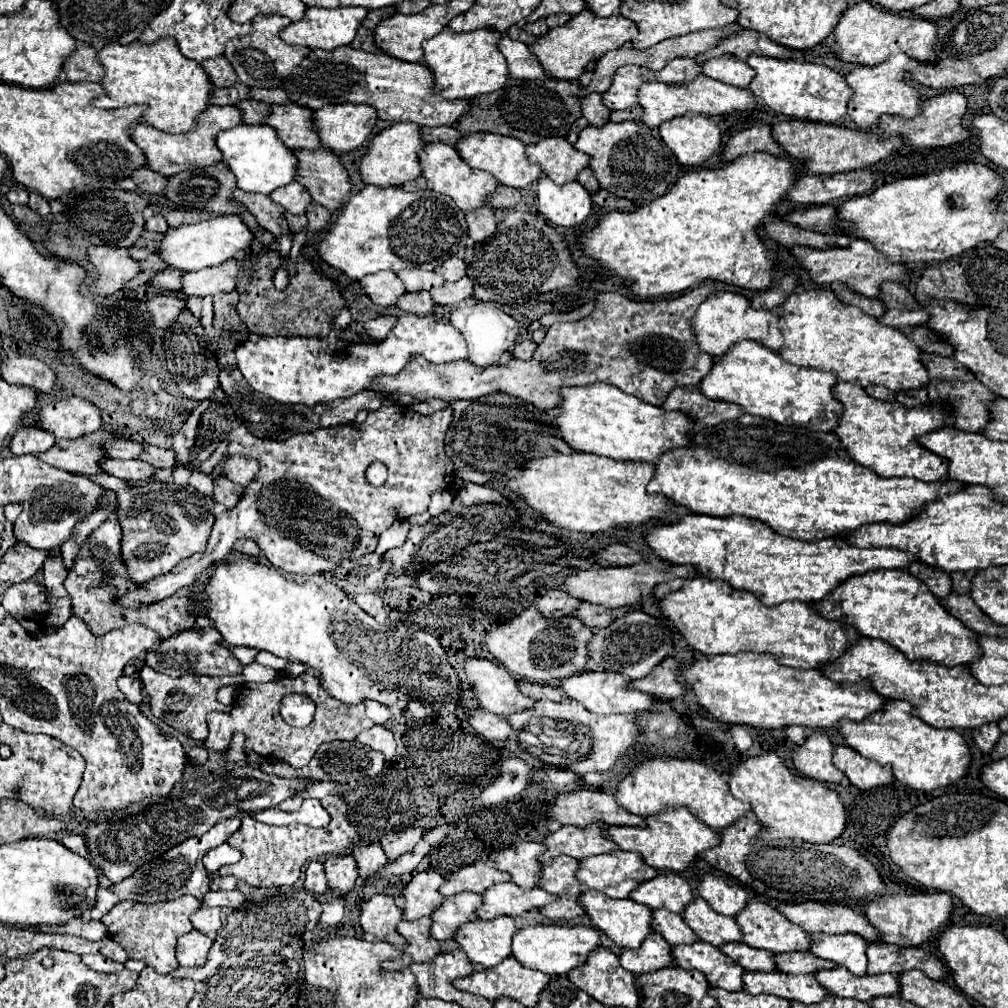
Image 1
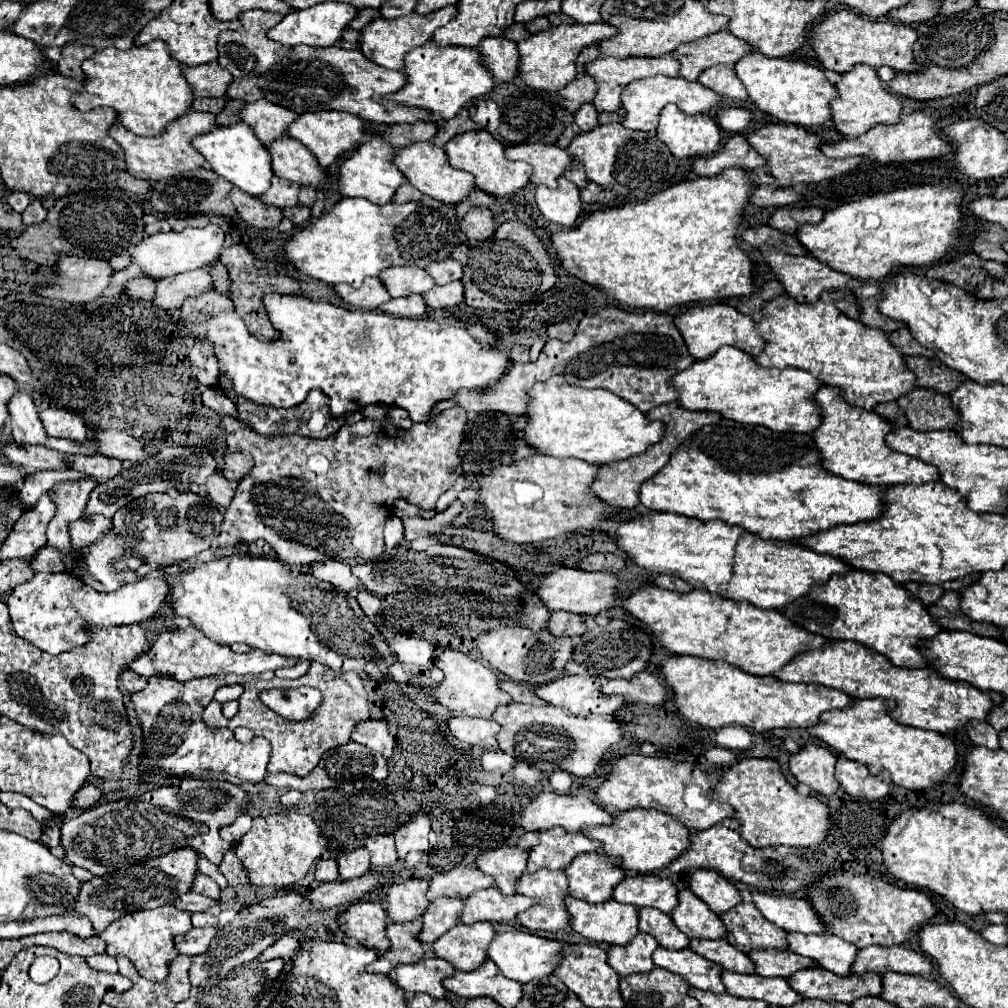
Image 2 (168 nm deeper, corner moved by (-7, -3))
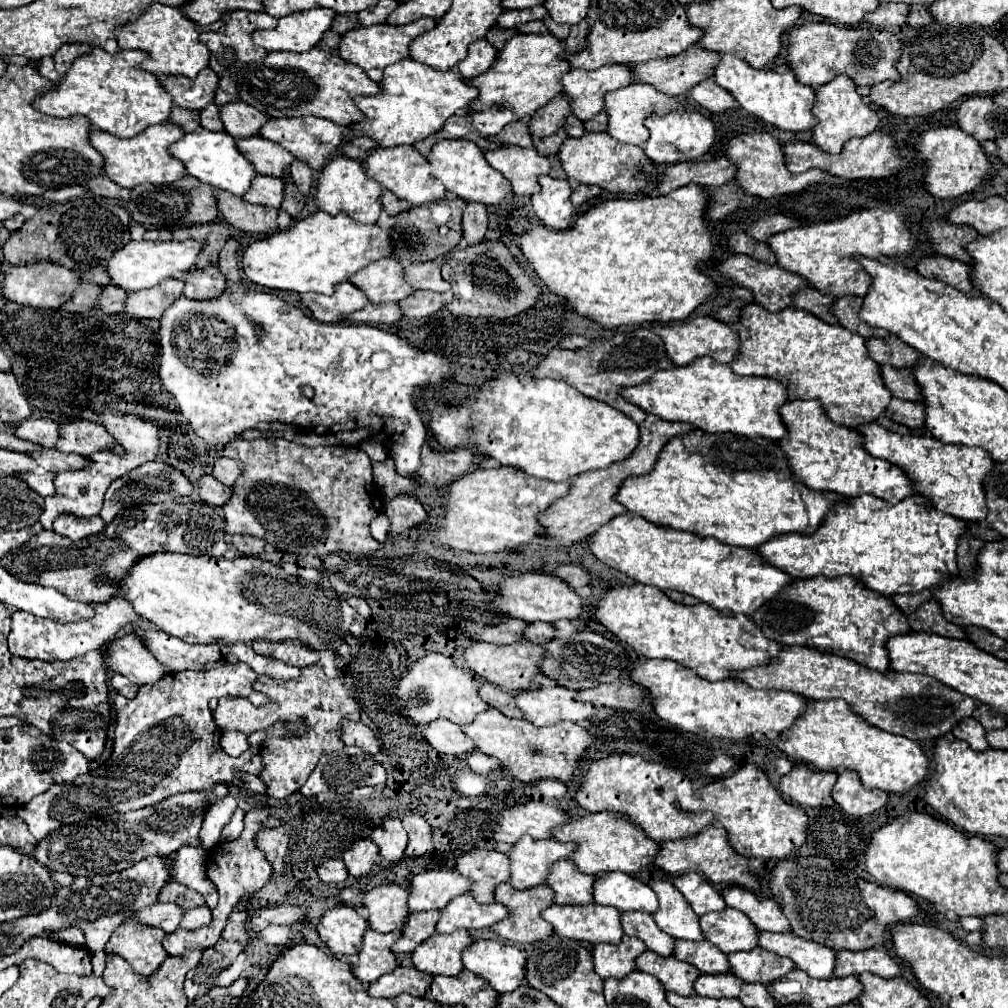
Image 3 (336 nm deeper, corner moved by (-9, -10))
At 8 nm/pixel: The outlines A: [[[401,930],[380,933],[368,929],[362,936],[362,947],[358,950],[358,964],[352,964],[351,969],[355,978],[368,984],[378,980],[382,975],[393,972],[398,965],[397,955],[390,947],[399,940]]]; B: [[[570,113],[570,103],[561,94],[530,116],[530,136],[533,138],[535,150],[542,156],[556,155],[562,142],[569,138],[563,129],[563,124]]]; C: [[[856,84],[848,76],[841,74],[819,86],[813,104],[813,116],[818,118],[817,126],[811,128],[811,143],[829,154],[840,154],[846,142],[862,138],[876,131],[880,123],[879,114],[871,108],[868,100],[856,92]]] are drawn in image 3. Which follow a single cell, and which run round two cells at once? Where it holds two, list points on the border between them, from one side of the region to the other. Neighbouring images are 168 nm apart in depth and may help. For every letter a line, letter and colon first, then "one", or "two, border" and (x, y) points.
A: one
B: two, border (562, 129), (559, 128), (534, 142)
C: one

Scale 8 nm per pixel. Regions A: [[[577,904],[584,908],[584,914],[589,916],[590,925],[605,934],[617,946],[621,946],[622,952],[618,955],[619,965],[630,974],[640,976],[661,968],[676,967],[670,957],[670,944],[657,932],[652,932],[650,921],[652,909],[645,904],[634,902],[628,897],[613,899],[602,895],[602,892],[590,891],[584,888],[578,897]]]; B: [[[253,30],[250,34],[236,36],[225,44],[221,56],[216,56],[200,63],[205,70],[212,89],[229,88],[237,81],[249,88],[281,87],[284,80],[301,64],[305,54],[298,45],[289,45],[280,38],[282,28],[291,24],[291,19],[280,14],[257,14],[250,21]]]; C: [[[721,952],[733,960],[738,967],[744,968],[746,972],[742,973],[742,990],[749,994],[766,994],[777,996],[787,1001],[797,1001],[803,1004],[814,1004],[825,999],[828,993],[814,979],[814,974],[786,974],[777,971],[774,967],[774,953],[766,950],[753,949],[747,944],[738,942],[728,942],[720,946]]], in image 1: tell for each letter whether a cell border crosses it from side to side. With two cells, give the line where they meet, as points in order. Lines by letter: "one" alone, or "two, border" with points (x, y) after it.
A: two, border (651, 932), (635, 948), (623, 948)
B: two, border (222, 54), (233, 68), (238, 80)
C: two, border (775, 969), (771, 971), (746, 971)

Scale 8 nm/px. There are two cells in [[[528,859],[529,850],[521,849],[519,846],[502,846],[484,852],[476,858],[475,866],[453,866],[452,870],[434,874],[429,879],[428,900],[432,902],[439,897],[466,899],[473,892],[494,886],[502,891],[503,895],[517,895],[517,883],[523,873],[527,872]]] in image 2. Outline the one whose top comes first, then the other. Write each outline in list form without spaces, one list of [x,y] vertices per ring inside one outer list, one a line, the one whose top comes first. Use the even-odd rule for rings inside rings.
[[[502,846],[484,852],[476,858],[475,866],[495,880],[497,890],[503,895],[517,895],[517,883],[527,872],[529,850],[519,846]]]
[[[453,866],[452,870],[437,872],[429,879],[428,900],[439,897],[466,899],[473,892],[495,886],[495,880],[477,866]]]

